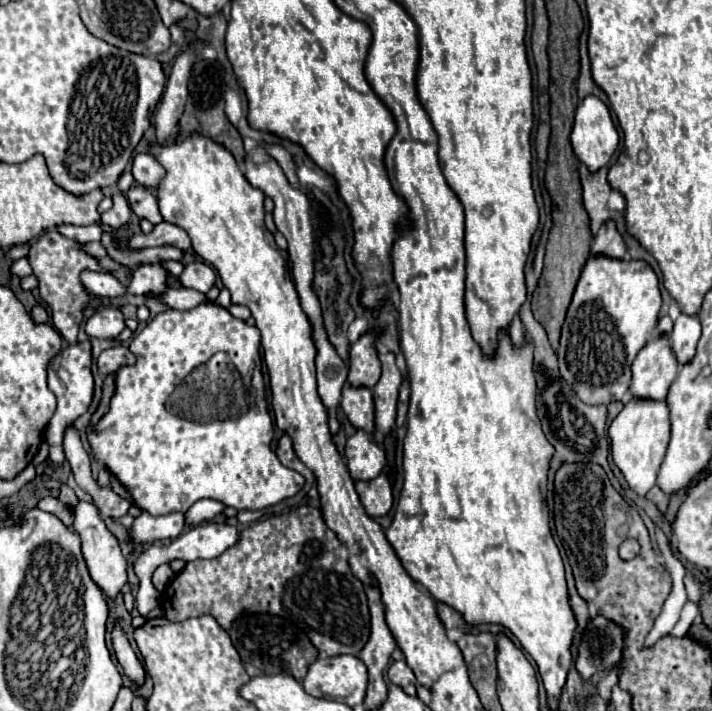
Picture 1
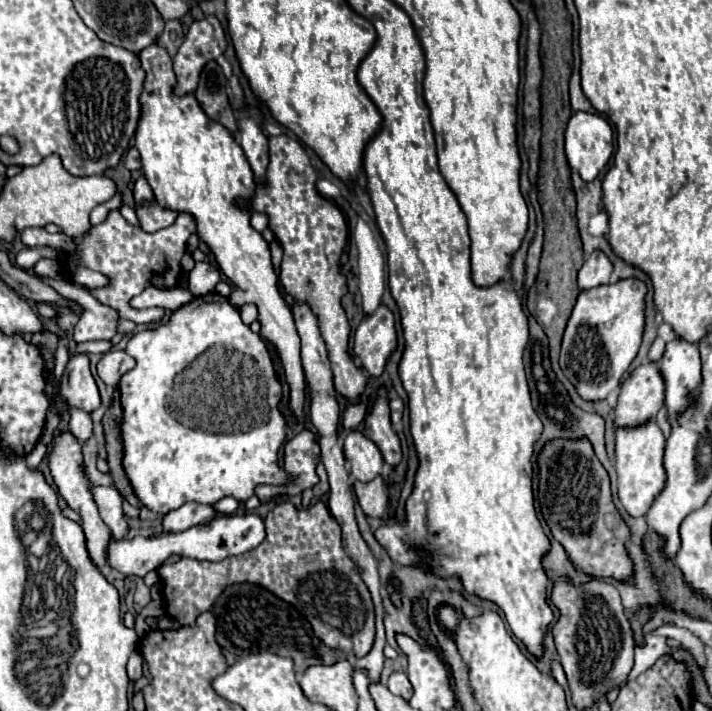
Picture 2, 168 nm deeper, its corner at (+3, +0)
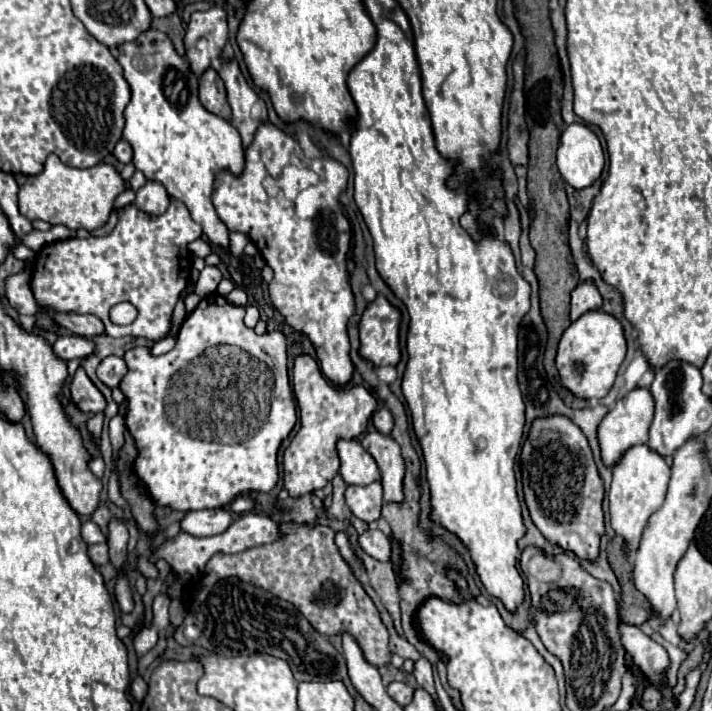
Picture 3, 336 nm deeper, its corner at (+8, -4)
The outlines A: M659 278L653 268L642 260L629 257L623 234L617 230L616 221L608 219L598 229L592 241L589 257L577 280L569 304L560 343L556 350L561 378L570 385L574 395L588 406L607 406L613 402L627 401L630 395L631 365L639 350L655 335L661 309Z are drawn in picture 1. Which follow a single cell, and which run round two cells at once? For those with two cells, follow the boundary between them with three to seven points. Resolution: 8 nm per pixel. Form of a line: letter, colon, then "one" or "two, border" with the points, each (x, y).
A: two, border (590, 254), (601, 253), (625, 259), (629, 257)

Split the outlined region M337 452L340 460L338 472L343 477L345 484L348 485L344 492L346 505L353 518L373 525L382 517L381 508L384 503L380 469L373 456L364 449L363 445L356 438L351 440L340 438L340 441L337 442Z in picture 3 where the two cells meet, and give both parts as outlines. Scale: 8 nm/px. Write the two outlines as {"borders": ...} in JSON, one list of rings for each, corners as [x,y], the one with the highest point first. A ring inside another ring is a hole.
{"borders":[[[[340,438],[337,442],[337,452],[340,460],[338,472],[348,486],[365,486],[381,480],[380,469],[375,459],[356,438]]],[[[375,481],[369,485],[349,485],[345,490],[346,505],[353,518],[373,525],[380,519],[384,503],[382,483]]]]}

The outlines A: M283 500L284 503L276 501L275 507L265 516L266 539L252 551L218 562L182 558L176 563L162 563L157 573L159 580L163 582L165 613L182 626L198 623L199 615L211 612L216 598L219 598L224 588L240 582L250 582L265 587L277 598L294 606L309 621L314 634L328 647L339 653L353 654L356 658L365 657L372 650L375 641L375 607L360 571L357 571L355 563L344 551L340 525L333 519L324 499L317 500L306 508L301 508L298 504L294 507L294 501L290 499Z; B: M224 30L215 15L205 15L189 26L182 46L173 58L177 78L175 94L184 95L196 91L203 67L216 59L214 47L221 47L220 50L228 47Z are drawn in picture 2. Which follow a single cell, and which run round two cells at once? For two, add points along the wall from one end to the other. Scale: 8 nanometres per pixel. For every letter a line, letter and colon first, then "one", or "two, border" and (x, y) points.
A: one
B: one

